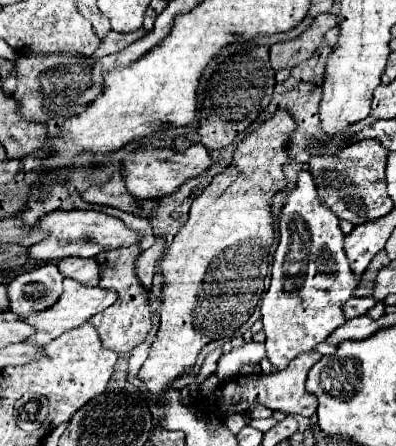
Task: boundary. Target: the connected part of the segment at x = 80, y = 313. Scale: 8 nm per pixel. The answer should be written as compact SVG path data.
M65 279L65 291L59 297L59 303L55 303L55 307L49 307L47 311L41 311L39 315L29 315L25 321L31 323L37 333L29 339L29 343L41 343L47 345L49 341L57 339L59 335L63 335L65 331L79 327L83 323L87 323L93 315L101 313L103 309L107 309L109 305L113 305L117 301L117 293L113 289L103 289L103 287L91 287L91 285L83 285L75 279Z

